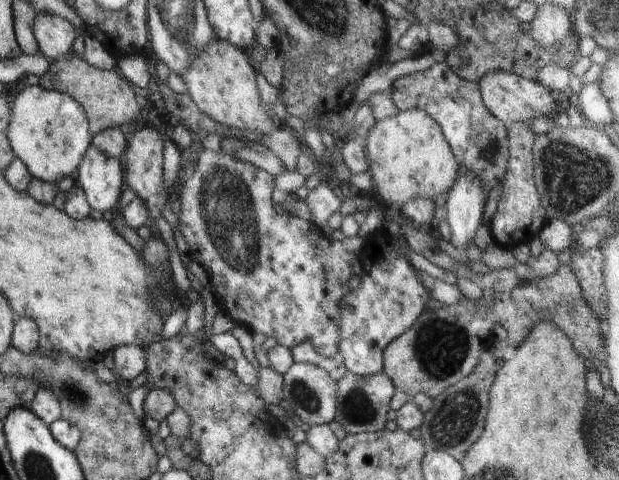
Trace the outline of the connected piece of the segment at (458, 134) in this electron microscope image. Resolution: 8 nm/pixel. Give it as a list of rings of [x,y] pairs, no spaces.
[[[445,61],[435,63],[427,71],[399,77],[383,87],[383,91],[399,111],[419,108],[434,119],[440,125],[458,165],[473,171],[481,179],[483,191],[489,194],[501,183],[509,160],[508,129],[485,107],[478,82],[461,79]]]

